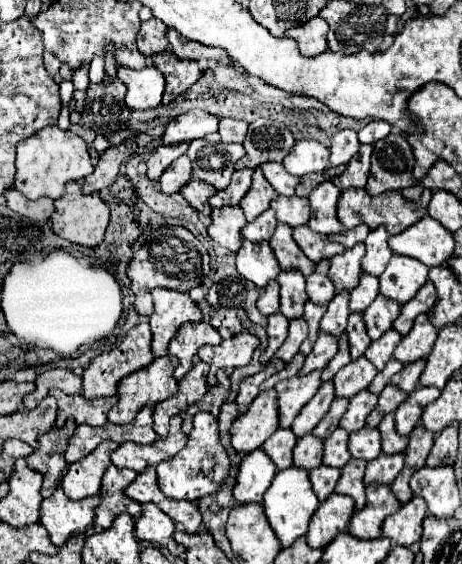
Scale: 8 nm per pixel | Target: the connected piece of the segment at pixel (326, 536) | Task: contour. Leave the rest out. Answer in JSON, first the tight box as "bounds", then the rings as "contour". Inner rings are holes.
{"bounds":[307,493,355,547],"contour":[[[331,493],[331,497],[327,497],[327,501],[319,505],[319,509],[315,511],[315,517],[311,517],[307,543],[311,547],[327,547],[337,533],[347,529],[353,511],[355,511],[355,505],[351,497]]]}

